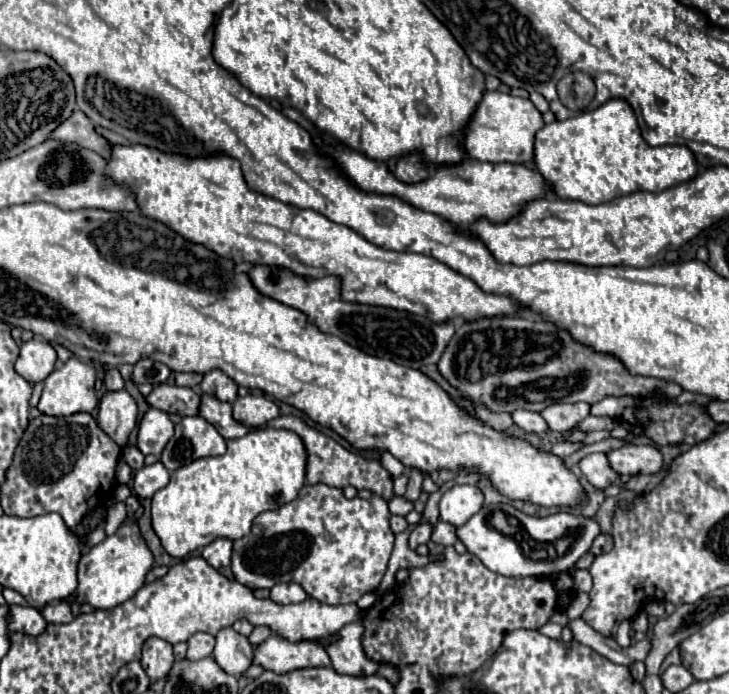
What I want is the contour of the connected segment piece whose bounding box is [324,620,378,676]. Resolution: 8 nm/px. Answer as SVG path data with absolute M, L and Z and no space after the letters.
M356 620L346 624L338 632L338 640L324 646L330 656L332 668L338 674L362 676L362 674L374 674L378 670L378 662L366 656L362 640L364 640L364 624L362 620Z

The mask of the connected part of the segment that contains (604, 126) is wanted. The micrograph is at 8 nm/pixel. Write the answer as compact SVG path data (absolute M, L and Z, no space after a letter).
M608 100L596 110L540 128L534 140L534 164L556 198L590 204L610 202L610 198L638 190L662 192L692 180L698 172L694 154L686 146L648 146L626 100Z

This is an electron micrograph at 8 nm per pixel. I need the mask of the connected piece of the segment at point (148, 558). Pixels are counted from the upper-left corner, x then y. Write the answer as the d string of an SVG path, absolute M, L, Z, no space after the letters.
M130 514L116 530L116 534L108 536L98 546L92 546L90 550L82 552L82 558L78 562L76 600L88 602L90 606L100 610L108 610L118 604L124 604L142 588L152 564L154 564L154 554L150 552L146 540L142 538L138 522Z

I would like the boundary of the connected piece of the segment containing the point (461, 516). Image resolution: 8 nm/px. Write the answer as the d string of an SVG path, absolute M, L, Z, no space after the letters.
M454 484L450 490L444 492L440 500L440 520L462 526L470 516L474 516L482 508L484 496L478 486L470 484Z

